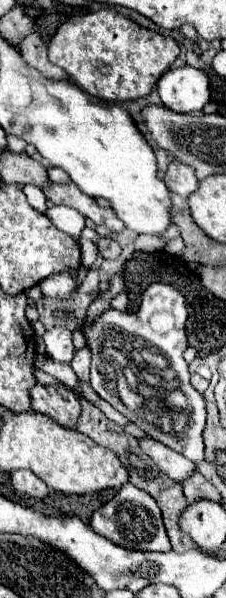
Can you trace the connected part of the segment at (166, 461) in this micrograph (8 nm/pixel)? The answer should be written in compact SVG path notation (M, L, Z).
M141 439L139 445L143 447L143 451L155 461L155 465L173 481L183 483L185 479L189 479L193 475L193 461L189 461L185 455L165 447L163 443L155 441L155 439Z

